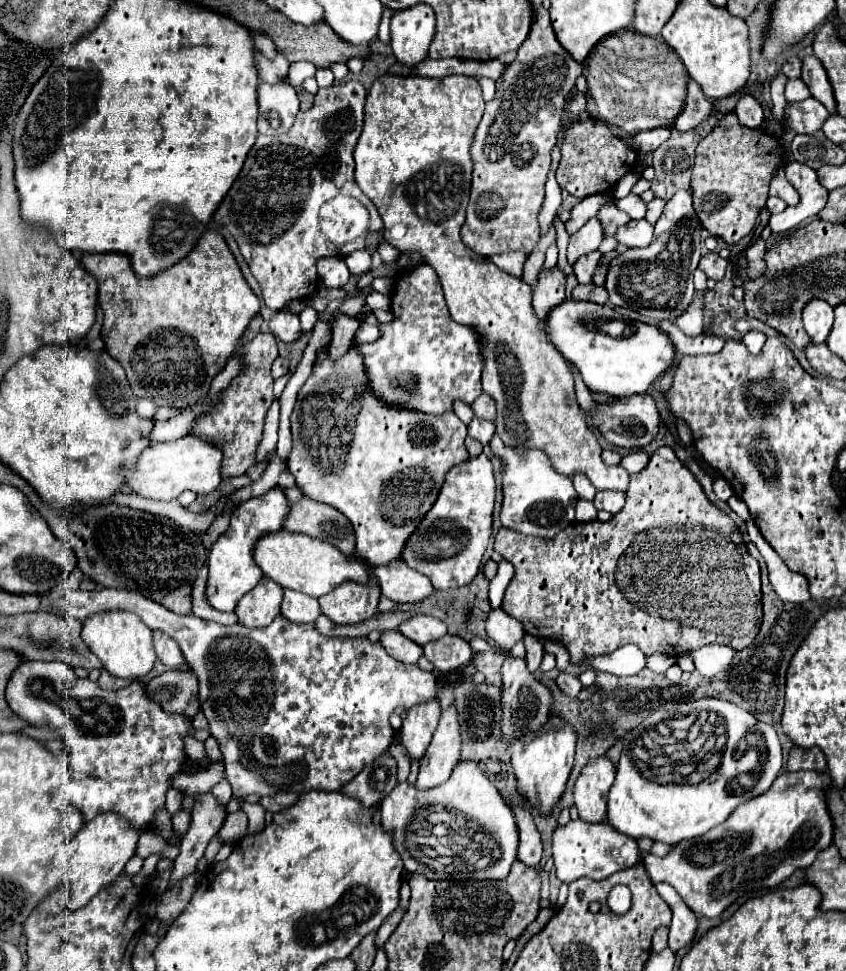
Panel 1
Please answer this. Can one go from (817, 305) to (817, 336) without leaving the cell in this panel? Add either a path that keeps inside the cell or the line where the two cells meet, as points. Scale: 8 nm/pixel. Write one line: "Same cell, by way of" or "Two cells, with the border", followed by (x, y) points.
Same cell, by way of (822, 318), (820, 335)

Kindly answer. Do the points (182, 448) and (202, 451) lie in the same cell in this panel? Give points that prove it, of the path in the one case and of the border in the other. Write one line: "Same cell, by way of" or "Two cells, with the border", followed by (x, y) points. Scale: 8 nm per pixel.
Same cell, by way of (192, 454)

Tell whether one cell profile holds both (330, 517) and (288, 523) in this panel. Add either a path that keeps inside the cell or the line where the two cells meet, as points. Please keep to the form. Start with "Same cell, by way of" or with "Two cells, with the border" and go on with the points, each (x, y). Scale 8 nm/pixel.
Same cell, by way of (309, 519)

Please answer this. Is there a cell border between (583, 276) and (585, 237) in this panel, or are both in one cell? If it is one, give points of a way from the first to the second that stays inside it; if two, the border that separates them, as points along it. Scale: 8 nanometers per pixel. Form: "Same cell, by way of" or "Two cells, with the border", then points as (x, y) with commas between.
Two cells, with the border (572, 266), (575, 264), (575, 261), (579, 259), (579, 257), (582, 257), (583, 255), (598, 250)

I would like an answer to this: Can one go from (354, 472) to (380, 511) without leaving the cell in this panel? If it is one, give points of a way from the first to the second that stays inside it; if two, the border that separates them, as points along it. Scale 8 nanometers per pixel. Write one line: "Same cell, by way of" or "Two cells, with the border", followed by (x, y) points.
Same cell, by way of (357, 497)

